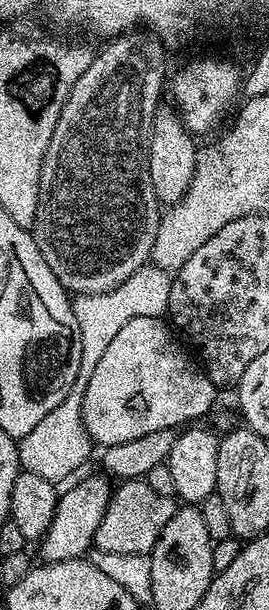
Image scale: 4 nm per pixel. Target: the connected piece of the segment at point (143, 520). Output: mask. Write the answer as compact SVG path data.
M144 479L118 482L110 494L107 513L103 513L99 529L95 529L93 547L105 553L149 555L177 508L174 496L155 493L155 489L151 489L151 485L147 485Z

